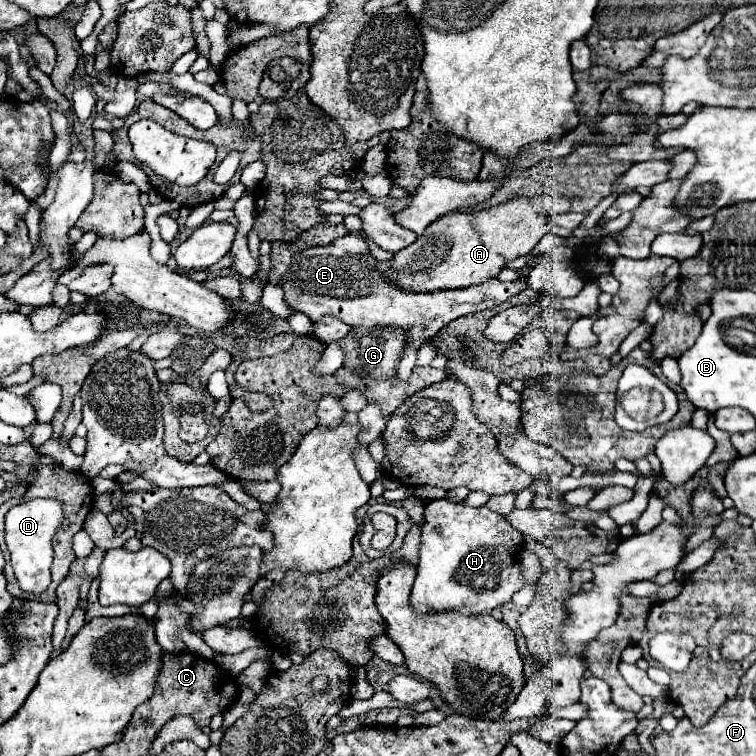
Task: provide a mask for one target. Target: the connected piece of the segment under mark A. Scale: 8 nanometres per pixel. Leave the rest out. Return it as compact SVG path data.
M543 195L543 197L515 197L497 207L471 211L471 213L465 211L447 213L437 221L433 221L425 229L423 237L419 237L413 245L395 253L395 257L391 259L391 271L385 277L393 281L397 287L417 293L431 293L439 289L461 289L481 283L485 279L497 277L497 273L503 269L507 261L517 259L521 255L529 255L535 249L535 245L541 241L541 237L551 231L551 217L555 213L567 213L567 211L571 211L569 197L565 199L563 195L559 197Z

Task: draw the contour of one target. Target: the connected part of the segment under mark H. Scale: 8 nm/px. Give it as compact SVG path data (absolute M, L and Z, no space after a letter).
M449 499L431 501L425 507L423 535L421 535L421 551L417 563L417 577L411 591L411 605L421 611L461 611L461 613L489 613L491 609L505 605L511 601L513 593L517 593L525 579L521 575L521 551L523 551L523 535L513 529L503 515L487 509L487 507L467 507L463 503L453 503Z

